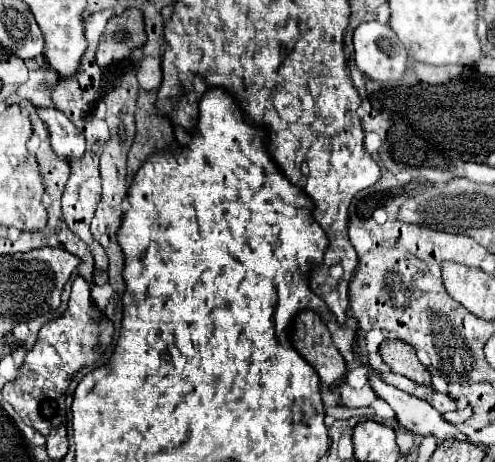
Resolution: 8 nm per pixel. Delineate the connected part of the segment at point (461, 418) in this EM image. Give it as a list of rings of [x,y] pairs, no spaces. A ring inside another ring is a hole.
[[[468,406],[463,410],[447,412],[443,414],[443,417],[451,424],[460,425],[464,423],[472,414],[472,408]]]

